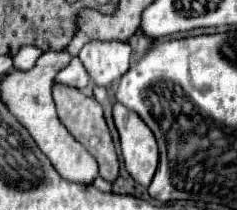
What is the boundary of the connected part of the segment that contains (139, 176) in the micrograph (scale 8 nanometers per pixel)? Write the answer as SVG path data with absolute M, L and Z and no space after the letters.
M119 102L113 104L113 122L119 132L121 154L127 172L141 186L149 186L159 162L159 152L153 132L135 112L131 112Z

